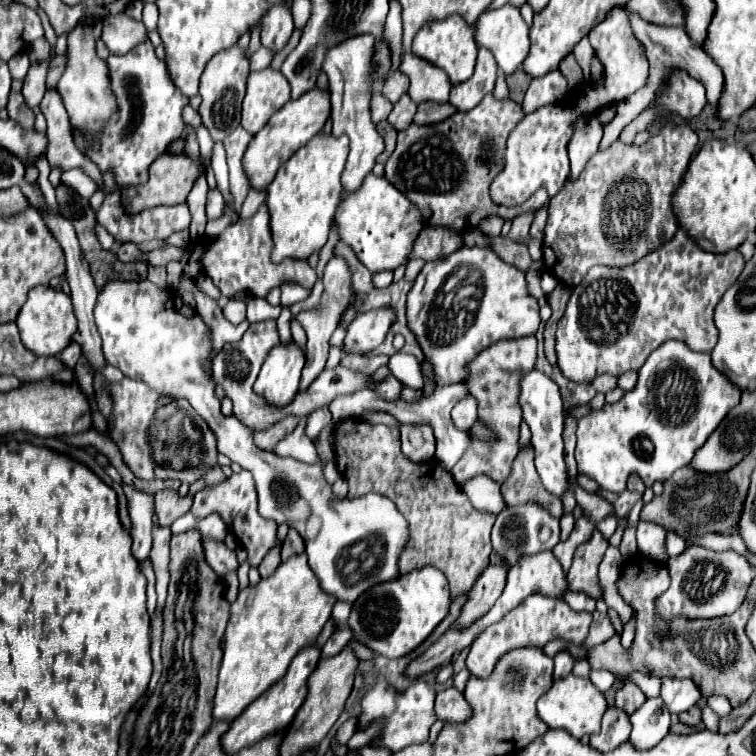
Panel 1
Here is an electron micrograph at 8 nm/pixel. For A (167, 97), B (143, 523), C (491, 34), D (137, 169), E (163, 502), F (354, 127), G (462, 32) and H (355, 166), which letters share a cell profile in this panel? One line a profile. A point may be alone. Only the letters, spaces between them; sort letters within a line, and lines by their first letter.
A D
B
C
E
F H
G

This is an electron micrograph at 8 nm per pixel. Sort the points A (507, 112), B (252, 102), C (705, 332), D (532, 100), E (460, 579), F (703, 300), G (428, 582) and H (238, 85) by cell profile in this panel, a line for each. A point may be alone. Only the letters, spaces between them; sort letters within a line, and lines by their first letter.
A
B
C F
D
E
G
H

